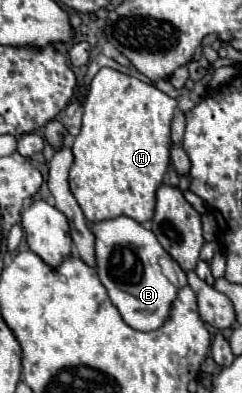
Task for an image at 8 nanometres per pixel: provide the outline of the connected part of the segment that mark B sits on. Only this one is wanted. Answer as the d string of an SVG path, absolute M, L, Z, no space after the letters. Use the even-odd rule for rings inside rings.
M118 216L112 220L102 220L88 224L94 234L94 252L96 252L96 270L100 282L104 284L112 304L118 308L122 320L136 330L156 330L166 322L166 314L170 314L170 302L178 288L186 286L186 274L172 260L172 256L160 246L156 236L138 224L132 218ZM160 258L166 258L176 274L176 284L162 272Z

